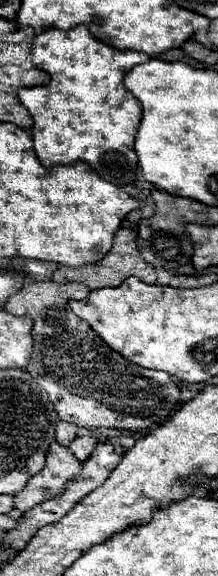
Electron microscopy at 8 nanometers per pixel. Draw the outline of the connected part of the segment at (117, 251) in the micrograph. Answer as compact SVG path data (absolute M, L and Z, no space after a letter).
M118 229L118 233L116 233L116 237L114 237L114 247L112 247L112 251L104 257L104 259L100 259L98 263L94 263L94 265L82 265L82 267L58 267L56 271L54 271L54 275L52 275L52 281L56 281L56 283L66 283L66 279L68 281L80 281L80 283L84 283L88 289L102 289L102 287L116 287L116 285L120 285L124 279L128 279L130 275L134 275L134 277L138 277L140 281L144 281L144 283L148 283L148 285L154 285L156 283L156 271L154 271L154 267L152 265L148 265L142 257L140 257L140 253L138 253L138 249L136 249L136 233L134 233L134 229Z

